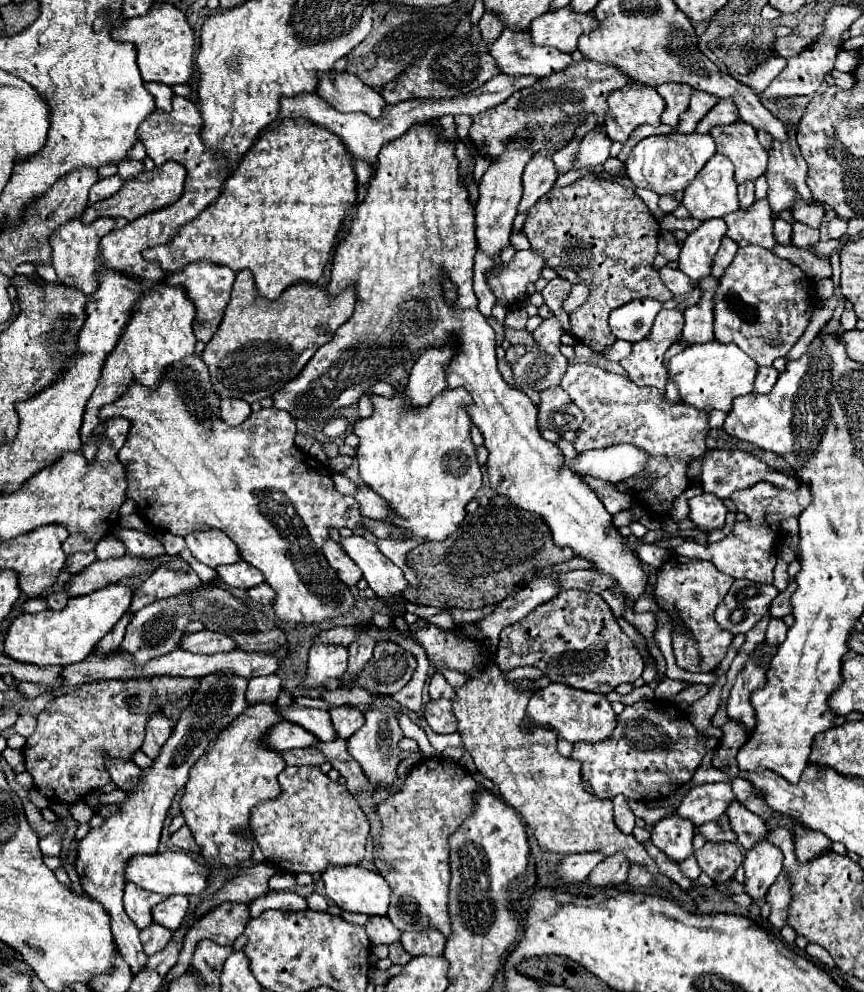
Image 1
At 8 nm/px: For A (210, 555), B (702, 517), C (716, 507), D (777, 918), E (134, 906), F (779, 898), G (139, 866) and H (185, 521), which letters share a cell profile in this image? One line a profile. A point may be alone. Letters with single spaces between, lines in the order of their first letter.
A
B C
D F
E
G
H

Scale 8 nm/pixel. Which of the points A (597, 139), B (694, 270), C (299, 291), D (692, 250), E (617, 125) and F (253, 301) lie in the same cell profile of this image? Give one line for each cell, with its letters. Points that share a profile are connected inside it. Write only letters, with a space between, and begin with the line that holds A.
A
B D
C F
E

